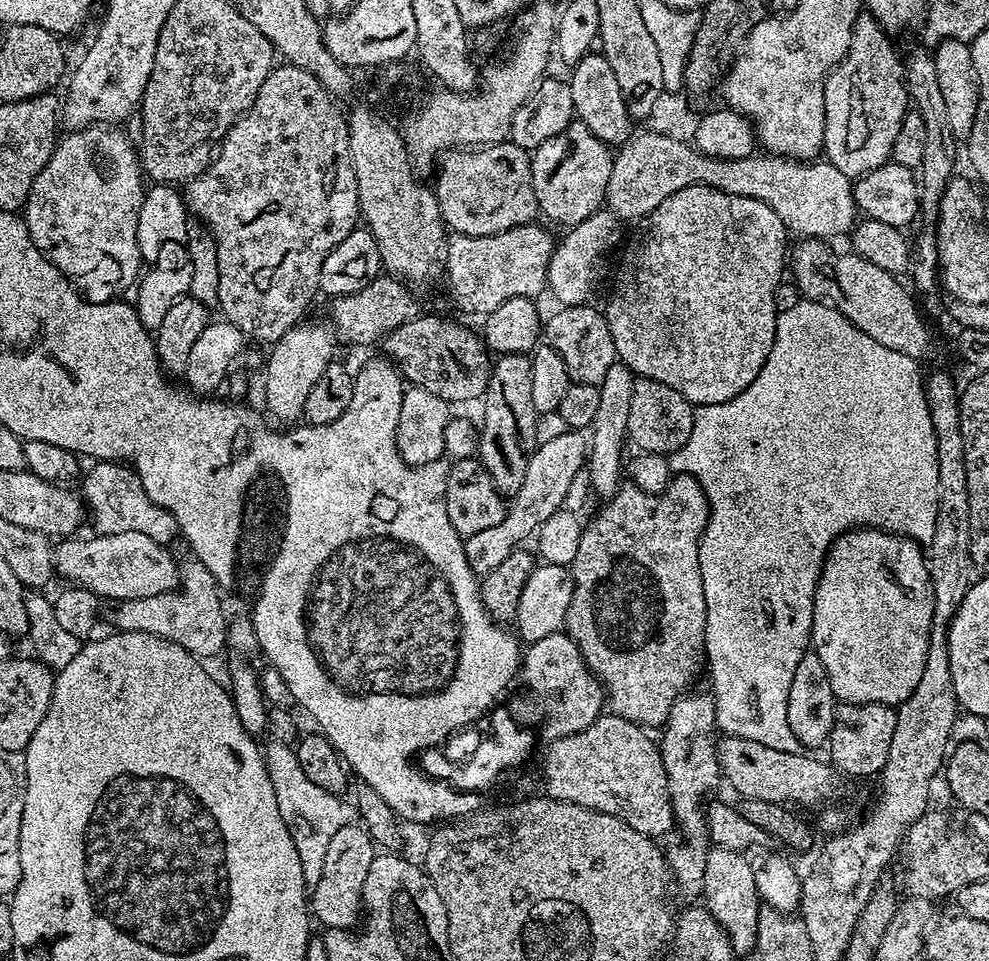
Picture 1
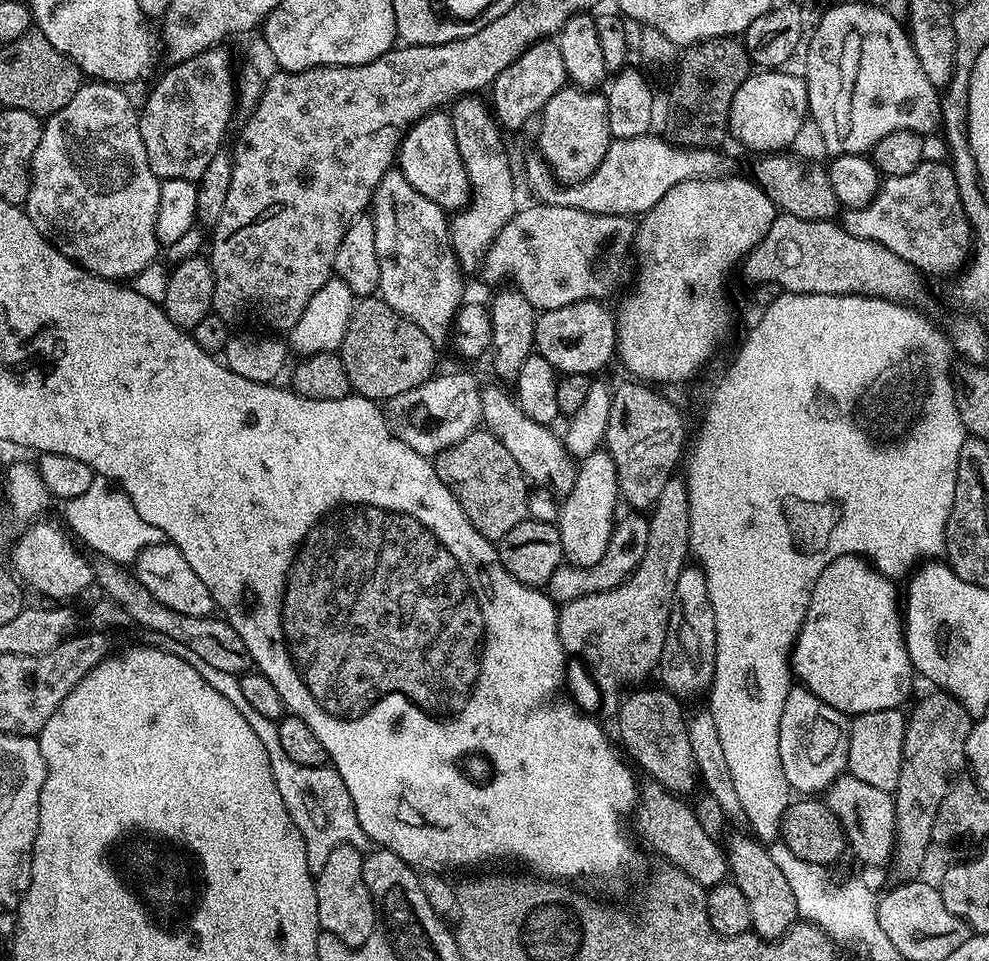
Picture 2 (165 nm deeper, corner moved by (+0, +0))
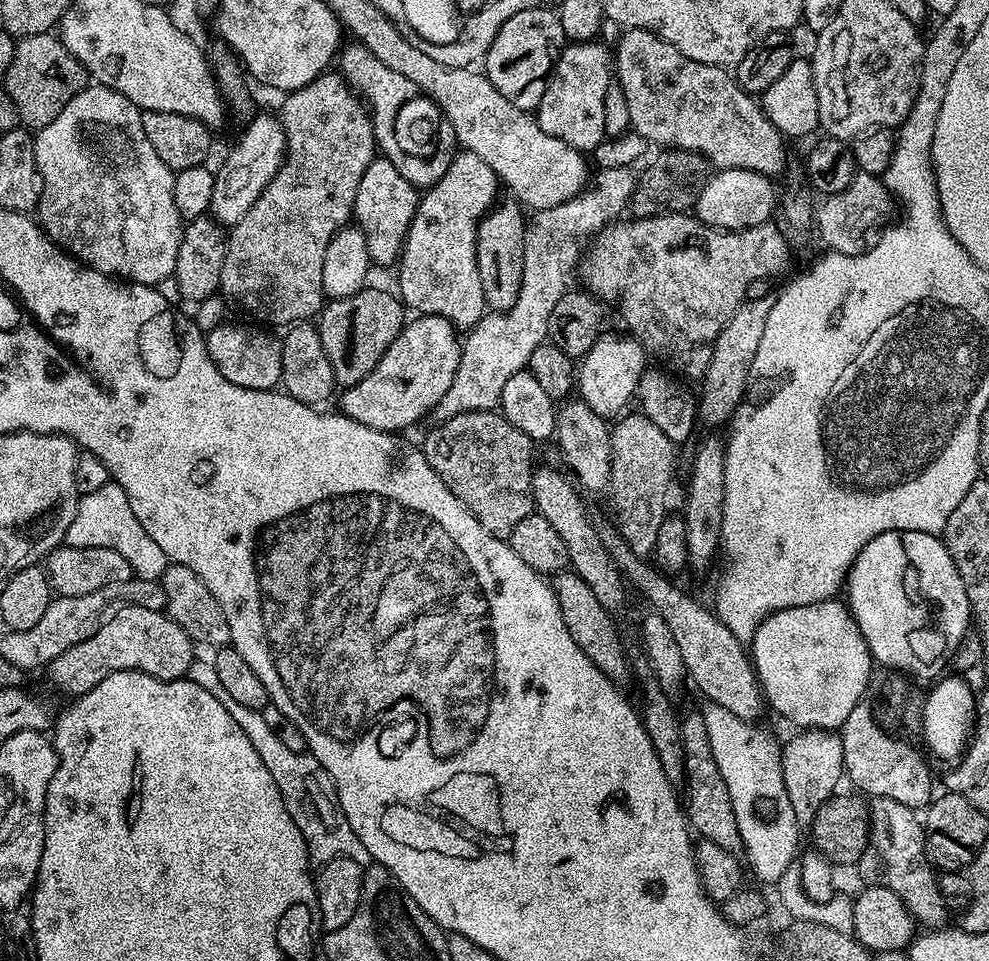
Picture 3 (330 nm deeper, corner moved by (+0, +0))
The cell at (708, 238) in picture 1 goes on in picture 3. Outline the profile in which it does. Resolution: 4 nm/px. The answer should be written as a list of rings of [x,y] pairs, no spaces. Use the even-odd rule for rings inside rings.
[[[721,168],[708,177],[698,198],[694,215],[711,228],[724,228],[727,232],[740,232],[743,228],[769,223],[778,208],[778,192],[772,189],[773,181],[754,170]]]

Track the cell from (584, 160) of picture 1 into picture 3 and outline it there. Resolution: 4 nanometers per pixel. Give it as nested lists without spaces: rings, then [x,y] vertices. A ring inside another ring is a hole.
[[[599,39],[580,43],[565,43],[559,49],[548,78],[546,94],[534,110],[534,118],[540,128],[554,138],[562,138],[566,146],[574,146],[580,152],[591,153],[605,143],[605,93],[614,80],[614,56],[607,43]]]

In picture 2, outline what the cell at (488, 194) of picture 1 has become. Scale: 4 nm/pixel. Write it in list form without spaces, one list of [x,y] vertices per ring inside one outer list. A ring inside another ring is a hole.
[[[447,111],[429,112],[409,128],[400,143],[398,171],[410,186],[414,186],[414,190],[418,190],[418,194],[426,194],[430,202],[449,214],[455,214],[468,205],[472,187],[468,184],[466,166],[462,166],[462,158],[458,154],[452,118]]]

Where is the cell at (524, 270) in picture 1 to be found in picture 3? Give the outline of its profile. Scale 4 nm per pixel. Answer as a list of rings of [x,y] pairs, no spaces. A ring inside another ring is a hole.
[[[675,212],[669,216],[651,216],[641,220],[632,218],[629,221],[629,224],[620,224],[621,222],[609,224],[601,232],[596,233],[594,239],[589,243],[586,255],[582,260],[583,287],[601,301],[609,300],[612,304],[620,304],[620,316],[628,323],[627,331],[641,344],[651,359],[653,356],[654,359],[661,360],[659,363],[668,372],[685,381],[699,382],[706,374],[706,366],[710,366],[710,356],[714,354],[714,342],[718,338],[718,334],[722,334],[722,326],[726,326],[726,322],[730,322],[730,318],[734,318],[734,310],[738,310],[738,306],[745,301],[746,286],[750,282],[757,281],[758,278],[776,278],[776,275],[787,266],[789,237],[779,227],[776,229],[775,223],[772,222],[743,228],[740,232],[727,232],[724,228],[711,228],[708,224],[703,224],[701,220],[696,219],[695,215],[683,212]]]

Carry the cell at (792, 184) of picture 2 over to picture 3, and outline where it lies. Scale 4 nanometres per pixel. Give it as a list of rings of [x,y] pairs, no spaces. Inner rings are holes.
[[[630,28],[619,33],[614,44],[614,80],[626,94],[630,110],[631,131],[637,132],[652,144],[661,144],[664,150],[697,152],[713,169],[737,168],[754,170],[769,178],[777,178],[788,164],[786,138],[770,122],[755,95],[744,92],[736,77],[727,67],[686,58],[670,42],[655,36],[645,28]]]

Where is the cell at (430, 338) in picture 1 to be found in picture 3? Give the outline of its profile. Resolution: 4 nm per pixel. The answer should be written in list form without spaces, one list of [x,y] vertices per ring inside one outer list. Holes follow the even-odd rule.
[[[365,286],[350,298],[328,300],[320,309],[318,327],[322,338],[322,350],[330,358],[334,378],[341,389],[354,386],[378,366],[382,354],[398,338],[406,323],[406,309],[399,297],[380,288]]]

